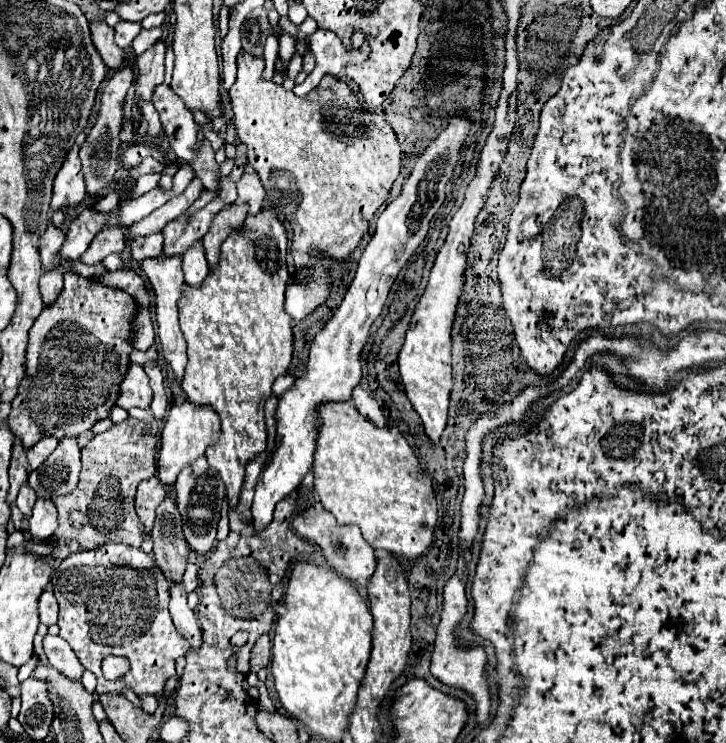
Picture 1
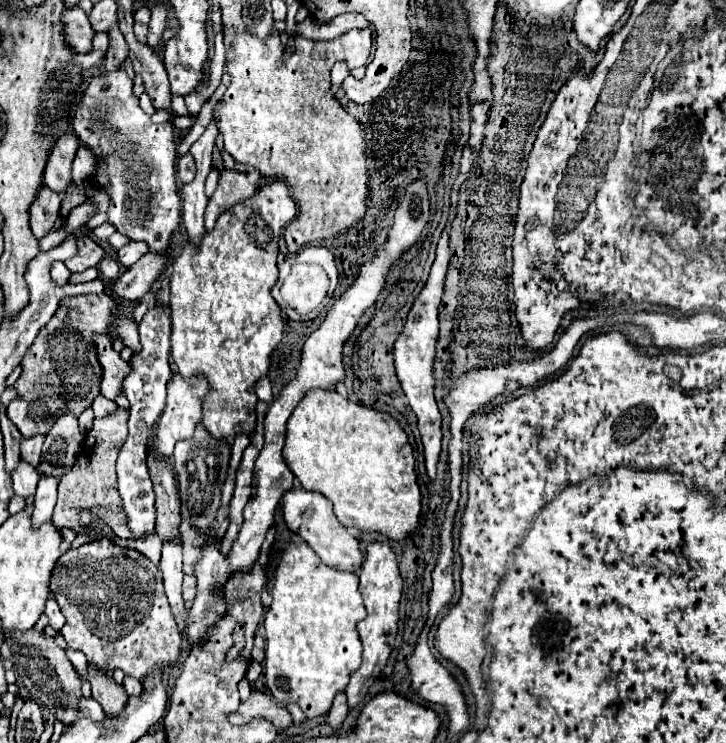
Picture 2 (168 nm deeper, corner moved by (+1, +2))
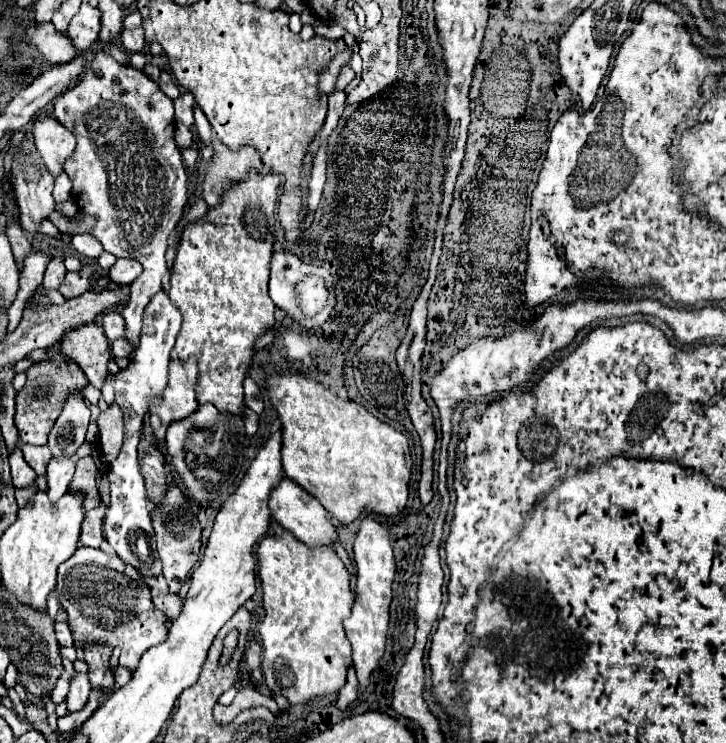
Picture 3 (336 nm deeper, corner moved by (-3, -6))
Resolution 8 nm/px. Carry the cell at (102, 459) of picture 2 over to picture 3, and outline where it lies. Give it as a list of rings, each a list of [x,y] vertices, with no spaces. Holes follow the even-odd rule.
[[[112,402],[106,412],[100,412],[96,424],[100,428],[100,446],[102,446],[102,452],[104,452],[106,460],[112,462],[114,456],[118,456],[122,440],[124,440],[122,410],[118,408],[118,404]]]

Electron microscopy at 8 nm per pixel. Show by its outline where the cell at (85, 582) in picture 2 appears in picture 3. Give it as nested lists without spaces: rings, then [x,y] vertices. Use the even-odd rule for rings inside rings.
[[[80,546],[72,558],[58,566],[58,600],[68,614],[76,646],[82,642],[106,642],[120,648],[120,666],[134,670],[146,648],[166,640],[166,616],[152,606],[148,584],[138,570],[126,566],[116,554]]]

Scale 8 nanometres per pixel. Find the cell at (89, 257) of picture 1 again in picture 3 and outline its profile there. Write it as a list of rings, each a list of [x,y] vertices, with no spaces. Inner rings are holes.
[[[82,266],[80,272],[68,272],[64,282],[60,284],[60,294],[70,300],[84,294],[92,284],[92,266]]]

